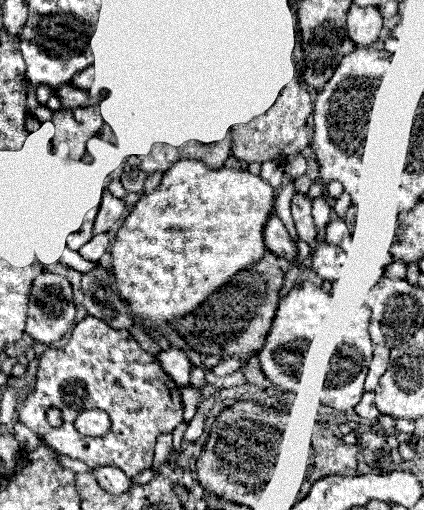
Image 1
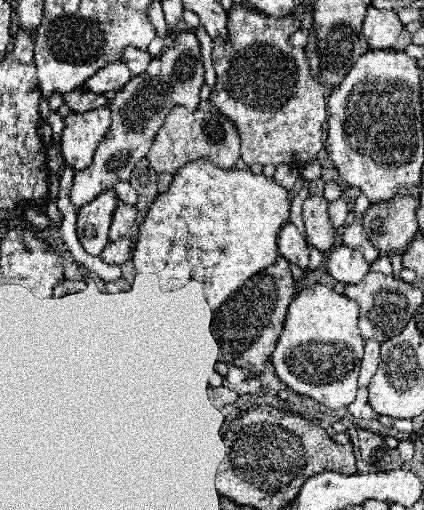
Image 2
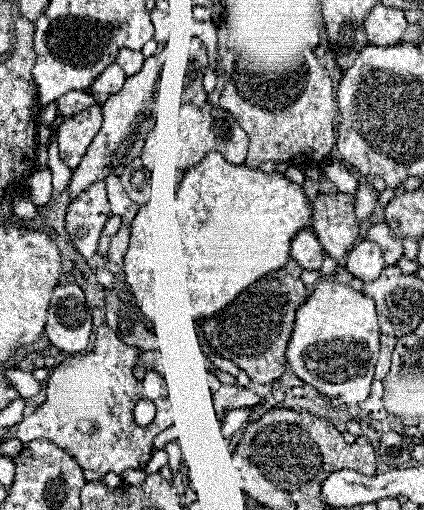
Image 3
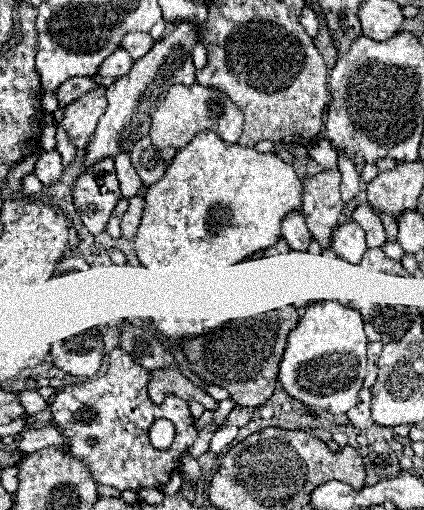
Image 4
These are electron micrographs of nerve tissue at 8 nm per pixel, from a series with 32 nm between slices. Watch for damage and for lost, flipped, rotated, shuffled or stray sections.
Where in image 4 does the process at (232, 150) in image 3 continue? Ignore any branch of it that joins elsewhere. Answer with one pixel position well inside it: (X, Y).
(187, 111)

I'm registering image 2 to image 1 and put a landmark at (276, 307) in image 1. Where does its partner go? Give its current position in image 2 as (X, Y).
(285, 309)

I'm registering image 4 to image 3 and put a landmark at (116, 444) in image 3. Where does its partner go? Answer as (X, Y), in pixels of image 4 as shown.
(131, 463)

